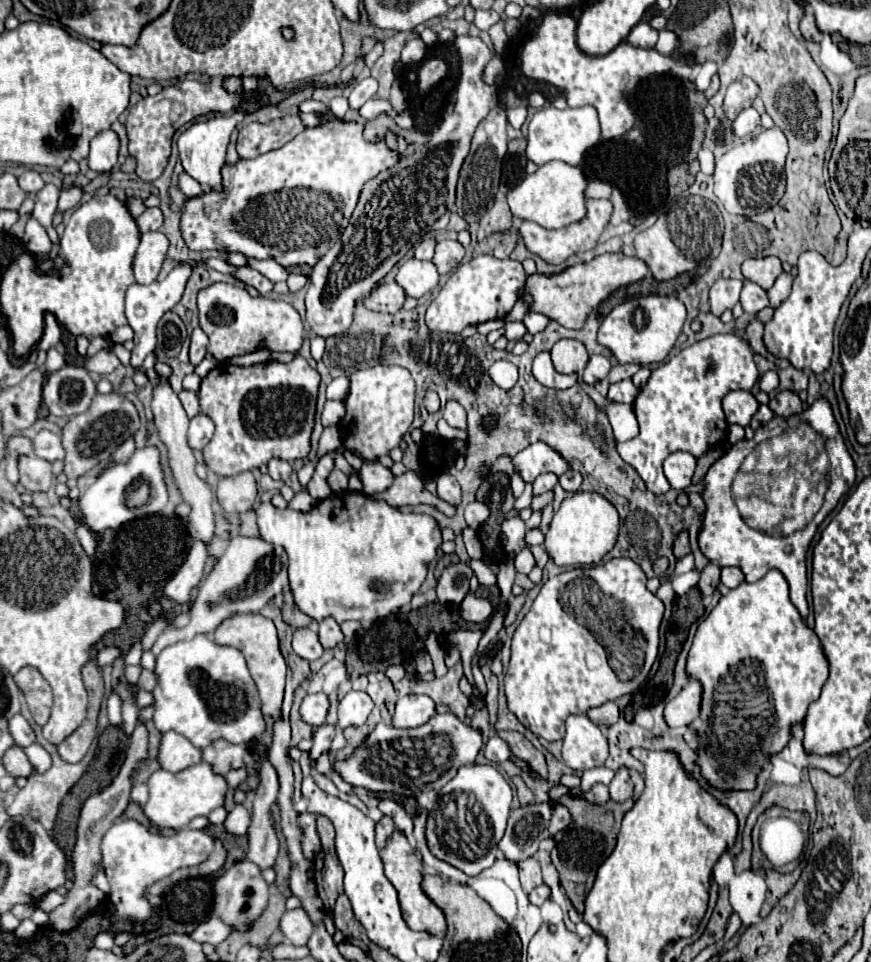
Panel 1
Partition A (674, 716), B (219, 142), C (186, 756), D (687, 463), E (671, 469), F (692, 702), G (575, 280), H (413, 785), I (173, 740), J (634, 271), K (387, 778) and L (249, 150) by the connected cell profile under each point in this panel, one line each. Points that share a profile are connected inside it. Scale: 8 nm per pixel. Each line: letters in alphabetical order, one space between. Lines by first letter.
A F
B
C I
D E
G J
H K
L

